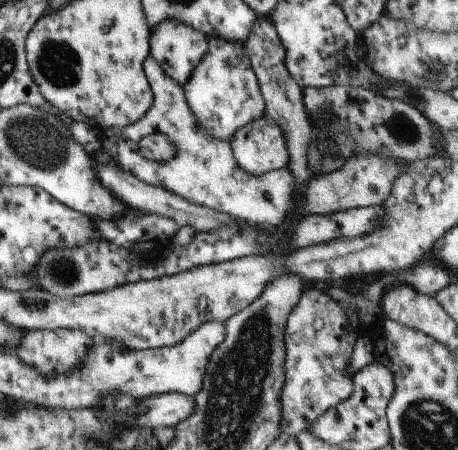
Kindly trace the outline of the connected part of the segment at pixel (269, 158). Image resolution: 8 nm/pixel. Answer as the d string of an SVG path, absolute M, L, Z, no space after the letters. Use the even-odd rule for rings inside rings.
M265 114L237 130L229 144L235 163L249 176L285 168L289 161L281 130Z

